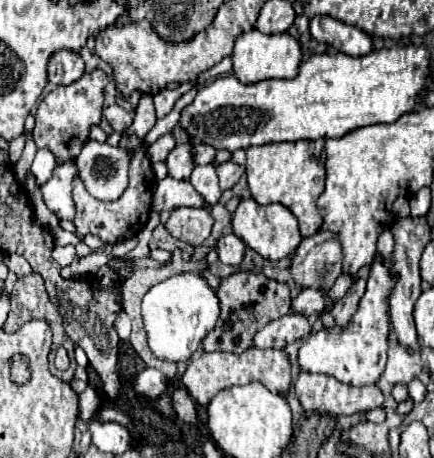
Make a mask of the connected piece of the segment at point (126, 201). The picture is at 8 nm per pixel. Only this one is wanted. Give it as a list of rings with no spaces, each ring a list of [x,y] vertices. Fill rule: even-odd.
[[[125,137],[119,143],[119,147],[127,147],[127,149],[133,151],[133,159],[131,159],[131,165],[129,165],[129,187],[125,189],[125,193],[117,201],[105,203],[105,201],[93,199],[87,193],[87,189],[83,187],[81,179],[75,177],[73,199],[75,199],[75,205],[77,205],[77,215],[73,219],[73,225],[75,225],[75,235],[79,237],[79,241],[83,241],[83,237],[91,233],[91,235],[97,235],[103,241],[113,245],[113,243],[119,243],[123,239],[135,237],[145,227],[145,223],[149,219],[149,211],[151,211],[151,199],[153,199],[153,189],[155,189],[155,175],[153,175],[147,151],[141,149],[139,145],[141,145],[141,139],[137,139],[137,137]]]

